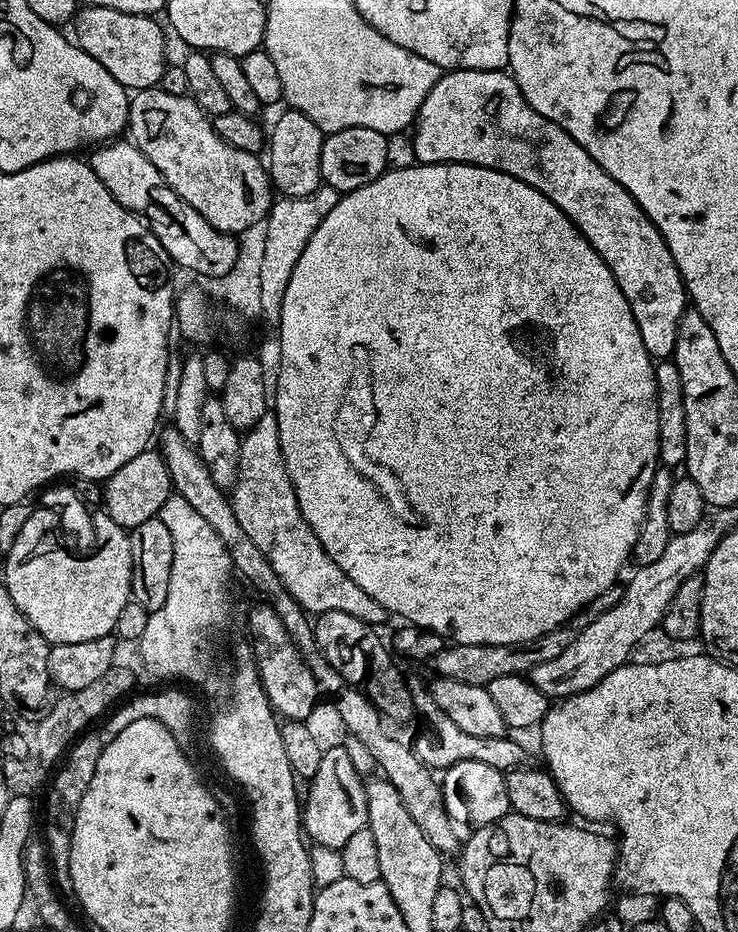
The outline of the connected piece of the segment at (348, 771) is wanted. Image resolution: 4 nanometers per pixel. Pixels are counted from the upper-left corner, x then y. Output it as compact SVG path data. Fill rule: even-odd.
M325 747L321 751L318 770L307 788L308 796L306 792L302 800L302 828L313 845L339 849L346 846L346 841L354 833L367 825L366 784L361 773L356 771L354 762L350 762L350 754L344 747Z

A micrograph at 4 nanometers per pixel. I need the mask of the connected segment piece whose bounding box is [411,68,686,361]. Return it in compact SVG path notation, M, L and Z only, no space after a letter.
M465 68L445 71L439 82L430 90L430 94L424 96L422 106L418 110L414 121L414 131L411 133L411 137L414 142L417 161L421 164L473 164L483 168L493 168L502 174L510 174L514 178L526 182L526 186L534 186L534 190L538 190L538 194L550 198L550 202L554 202L554 206L558 206L558 210L562 210L562 214L566 214L566 218L570 223L584 235L586 242L600 255L602 262L606 262L610 274L614 274L614 282L618 282L618 286L634 314L634 322L638 322L638 334L642 334L642 346L646 346L649 356L661 361L669 359L675 353L678 322L684 311L686 311L686 293L684 291L684 280L680 277L678 266L674 262L662 234L652 225L652 220L638 206L635 198L621 184L614 182L614 178L610 178L610 174L606 174L606 170L602 170L602 166L598 166L598 162L594 162L594 158L590 158L590 154L586 154L586 150L582 150L582 146L578 146L578 142L574 142L574 138L570 138L570 134L566 134L566 130L561 124L550 122L550 118L538 114L538 110L534 110L534 106L530 106L526 102L522 90L507 71L487 72L486 70L466 70Z

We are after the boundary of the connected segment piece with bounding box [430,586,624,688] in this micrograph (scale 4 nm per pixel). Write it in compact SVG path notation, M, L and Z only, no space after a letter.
M613 586L607 588L598 598L594 598L585 608L572 615L565 624L550 630L546 634L538 634L538 638L530 638L527 644L453 644L445 643L444 649L437 656L432 657L430 667L436 671L435 675L439 678L454 678L454 682L467 682L470 686L482 686L487 688L494 678L506 678L507 676L523 676L532 672L534 666L541 662L550 662L553 658L558 658L574 638L578 638L580 631L598 614L606 614L610 606L614 606L622 598L623 587Z

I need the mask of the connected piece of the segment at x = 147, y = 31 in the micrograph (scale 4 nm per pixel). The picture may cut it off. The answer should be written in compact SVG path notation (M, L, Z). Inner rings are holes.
M102 6L81 7L74 17L74 25L76 24L74 40L83 52L90 54L90 58L102 62L102 66L106 66L106 70L110 70L110 74L118 78L123 88L129 90L155 88L161 83L166 69L165 29L163 27L160 29L156 22L150 16L122 14L118 10L106 10Z

